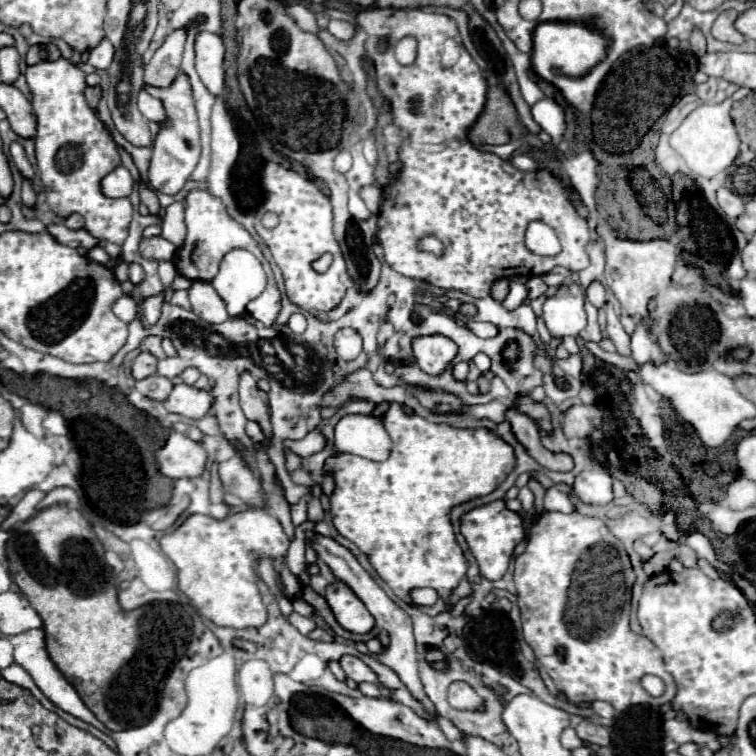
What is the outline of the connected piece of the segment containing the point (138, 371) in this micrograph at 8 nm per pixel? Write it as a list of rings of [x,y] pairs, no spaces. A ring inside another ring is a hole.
[[[141,352],[135,360],[133,360],[133,368],[131,368],[131,374],[135,380],[143,380],[151,374],[157,372],[157,358],[149,352]]]

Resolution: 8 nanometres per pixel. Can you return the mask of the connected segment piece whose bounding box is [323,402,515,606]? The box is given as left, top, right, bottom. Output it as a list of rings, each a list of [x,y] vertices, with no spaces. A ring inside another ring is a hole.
[[[395,402],[383,416],[383,426],[393,440],[391,456],[385,462],[373,462],[345,452],[335,452],[325,460],[325,474],[331,474],[335,480],[335,492],[329,498],[329,514],[337,532],[369,556],[369,562],[375,572],[403,602],[413,604],[409,598],[411,590],[429,586],[437,590],[439,598],[447,606],[451,606],[449,596],[465,578],[469,566],[461,546],[455,540],[451,510],[459,504],[491,494],[515,466],[513,448],[485,428],[461,430],[451,428],[447,424],[433,424],[419,414],[407,412],[401,404]]]

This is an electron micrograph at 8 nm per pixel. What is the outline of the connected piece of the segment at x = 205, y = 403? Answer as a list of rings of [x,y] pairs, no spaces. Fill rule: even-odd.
[[[177,384],[163,404],[173,414],[181,414],[191,420],[201,420],[209,414],[209,408],[213,404],[213,394],[207,390],[197,390],[195,386]]]

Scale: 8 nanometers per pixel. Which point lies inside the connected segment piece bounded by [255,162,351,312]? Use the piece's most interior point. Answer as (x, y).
(305, 231)

